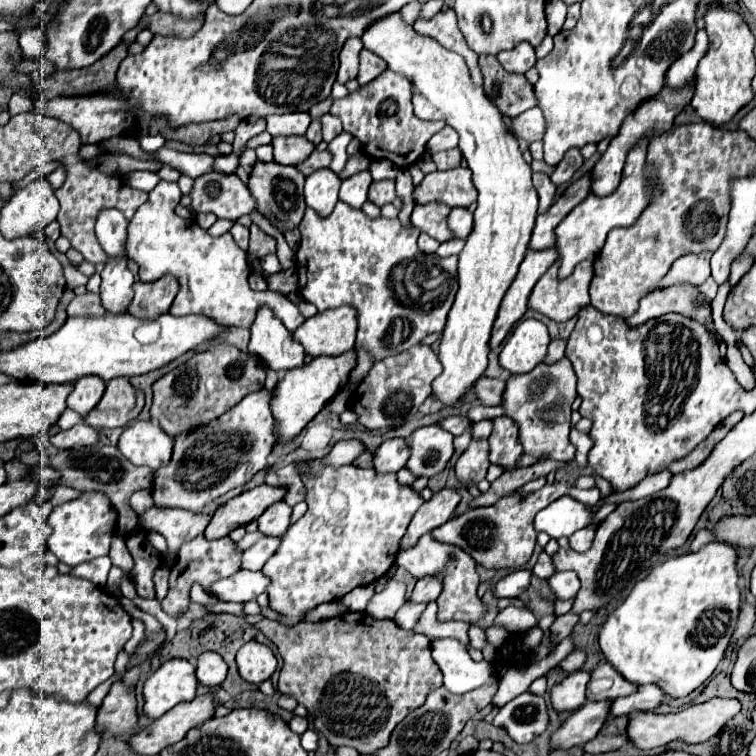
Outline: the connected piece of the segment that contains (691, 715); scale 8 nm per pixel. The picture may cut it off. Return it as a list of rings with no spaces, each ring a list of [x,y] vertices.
[[[709,699],[701,705],[693,705],[679,713],[669,713],[669,715],[655,715],[649,711],[635,713],[627,725],[627,737],[629,741],[633,741],[637,749],[655,749],[655,747],[669,745],[671,741],[683,741],[687,745],[695,745],[717,735],[719,729],[739,711],[741,711],[741,705],[737,699]]]

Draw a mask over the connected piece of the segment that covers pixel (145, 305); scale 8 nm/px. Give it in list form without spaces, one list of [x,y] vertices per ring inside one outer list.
[[[163,275],[151,283],[135,283],[133,285],[135,297],[131,301],[131,315],[135,317],[155,317],[169,313],[169,307],[179,291],[179,283],[171,275]]]

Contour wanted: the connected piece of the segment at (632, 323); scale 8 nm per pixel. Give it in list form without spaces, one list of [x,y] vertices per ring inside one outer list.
[[[669,287],[663,291],[653,291],[651,295],[645,295],[639,301],[639,309],[627,319],[629,327],[639,327],[649,319],[667,315],[667,313],[681,313],[687,315],[701,325],[705,325],[707,319],[711,319],[711,305],[701,307],[699,315],[691,315],[691,295],[695,295],[697,287]]]

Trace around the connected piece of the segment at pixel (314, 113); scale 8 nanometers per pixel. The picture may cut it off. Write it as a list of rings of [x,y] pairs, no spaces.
[[[327,97],[325,101],[321,101],[321,103],[317,103],[317,105],[313,105],[313,107],[309,109],[309,115],[311,115],[313,119],[319,119],[319,117],[323,117],[325,113],[329,113],[329,109],[331,109],[331,105],[333,105],[333,99],[331,99],[331,97]]]

